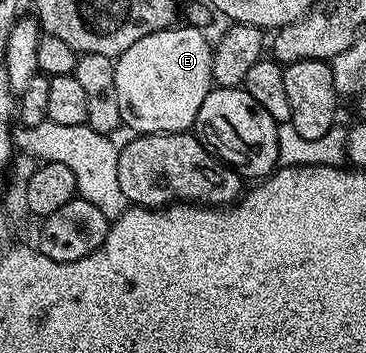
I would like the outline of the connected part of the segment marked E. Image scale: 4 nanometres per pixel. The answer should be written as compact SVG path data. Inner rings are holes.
M182 24L181 29L178 27L170 27L163 31L155 31L151 35L143 35L143 39L139 39L139 43L131 43L131 47L127 47L127 51L123 51L115 58L115 91L119 94L119 115L121 116L122 126L134 134L143 133L183 133L192 130L197 123L199 115L199 107L203 107L203 99L207 99L209 90L214 88L213 84L213 45L211 41L205 38L206 34L199 29L193 29L187 24Z

